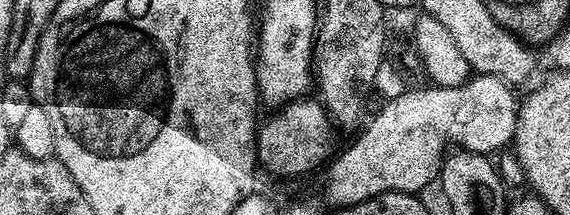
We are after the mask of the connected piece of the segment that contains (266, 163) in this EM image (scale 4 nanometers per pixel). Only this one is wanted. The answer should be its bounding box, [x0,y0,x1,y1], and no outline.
[256,98,334,179]

